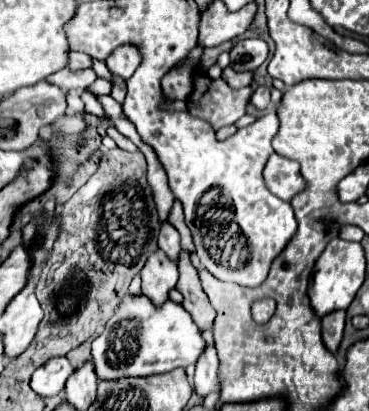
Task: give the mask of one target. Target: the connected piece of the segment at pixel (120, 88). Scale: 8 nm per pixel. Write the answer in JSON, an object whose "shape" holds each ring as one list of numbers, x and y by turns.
{"shape":[[113,75,111,83,113,83,111,95,113,95,113,97,119,101,119,103,123,103,123,99,125,99,125,93,127,93,127,85,125,85,125,79,121,79,121,77]]}

